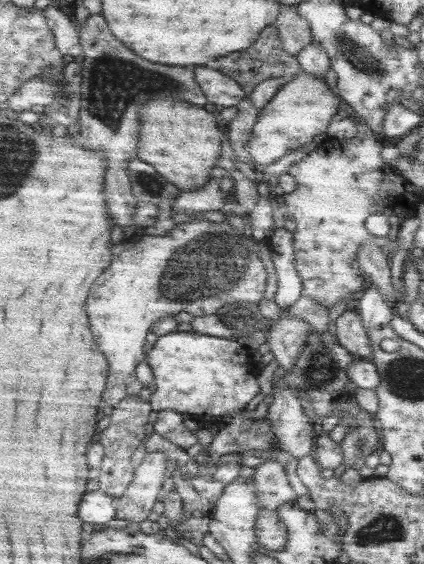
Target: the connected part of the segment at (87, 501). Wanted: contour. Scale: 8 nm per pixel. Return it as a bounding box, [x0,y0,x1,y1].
[78,492,118,530]

